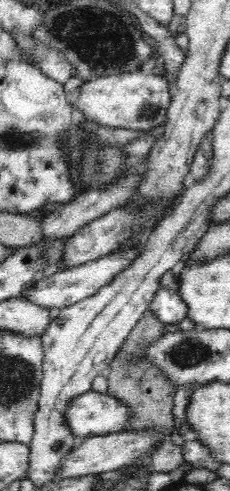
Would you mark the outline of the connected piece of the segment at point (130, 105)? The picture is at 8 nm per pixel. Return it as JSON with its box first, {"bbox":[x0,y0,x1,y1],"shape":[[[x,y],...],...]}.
{"bbox":[71,69,171,131],"shape":[[[146,69],[146,72],[140,70],[103,77],[96,75],[91,80],[84,81],[78,88],[78,96],[71,107],[75,113],[79,111],[85,118],[100,121],[101,125],[148,131],[166,122],[171,100],[170,80],[166,75],[162,71]]]}

